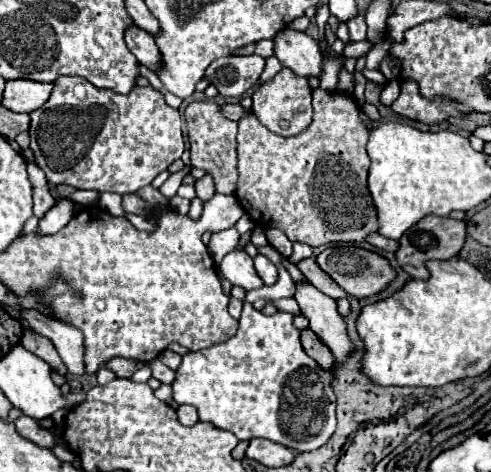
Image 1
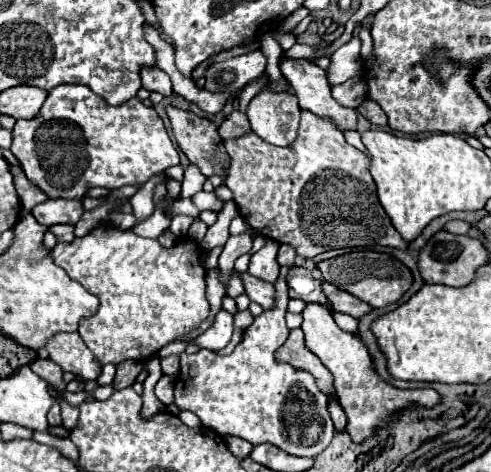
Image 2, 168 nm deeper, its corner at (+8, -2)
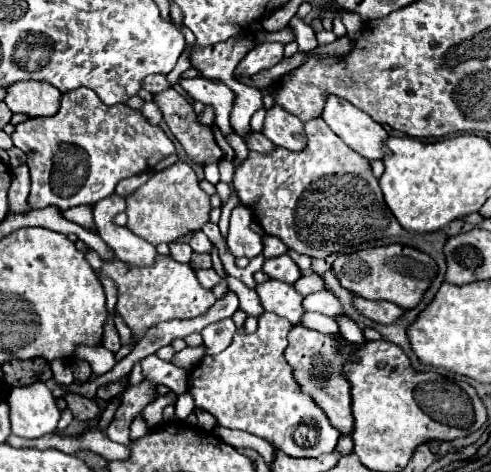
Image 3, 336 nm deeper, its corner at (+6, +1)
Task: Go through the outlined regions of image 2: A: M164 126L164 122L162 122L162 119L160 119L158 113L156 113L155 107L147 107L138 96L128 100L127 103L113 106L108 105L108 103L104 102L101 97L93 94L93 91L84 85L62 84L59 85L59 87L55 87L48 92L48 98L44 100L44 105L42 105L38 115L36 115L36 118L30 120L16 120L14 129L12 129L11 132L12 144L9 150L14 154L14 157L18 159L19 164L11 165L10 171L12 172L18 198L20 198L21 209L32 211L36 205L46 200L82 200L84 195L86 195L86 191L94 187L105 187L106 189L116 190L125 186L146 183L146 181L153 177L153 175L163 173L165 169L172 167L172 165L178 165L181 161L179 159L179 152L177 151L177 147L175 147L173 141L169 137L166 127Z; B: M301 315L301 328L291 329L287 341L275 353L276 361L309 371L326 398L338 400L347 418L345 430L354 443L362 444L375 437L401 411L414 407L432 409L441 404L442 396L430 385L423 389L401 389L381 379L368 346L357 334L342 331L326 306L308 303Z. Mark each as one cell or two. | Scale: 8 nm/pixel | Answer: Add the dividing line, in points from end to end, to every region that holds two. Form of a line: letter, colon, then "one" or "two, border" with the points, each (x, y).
A: two, border (19, 163), (25, 176), (49, 199)
B: two, border (301, 327), (305, 346), (332, 375), (332, 385), (335, 388), (337, 398)

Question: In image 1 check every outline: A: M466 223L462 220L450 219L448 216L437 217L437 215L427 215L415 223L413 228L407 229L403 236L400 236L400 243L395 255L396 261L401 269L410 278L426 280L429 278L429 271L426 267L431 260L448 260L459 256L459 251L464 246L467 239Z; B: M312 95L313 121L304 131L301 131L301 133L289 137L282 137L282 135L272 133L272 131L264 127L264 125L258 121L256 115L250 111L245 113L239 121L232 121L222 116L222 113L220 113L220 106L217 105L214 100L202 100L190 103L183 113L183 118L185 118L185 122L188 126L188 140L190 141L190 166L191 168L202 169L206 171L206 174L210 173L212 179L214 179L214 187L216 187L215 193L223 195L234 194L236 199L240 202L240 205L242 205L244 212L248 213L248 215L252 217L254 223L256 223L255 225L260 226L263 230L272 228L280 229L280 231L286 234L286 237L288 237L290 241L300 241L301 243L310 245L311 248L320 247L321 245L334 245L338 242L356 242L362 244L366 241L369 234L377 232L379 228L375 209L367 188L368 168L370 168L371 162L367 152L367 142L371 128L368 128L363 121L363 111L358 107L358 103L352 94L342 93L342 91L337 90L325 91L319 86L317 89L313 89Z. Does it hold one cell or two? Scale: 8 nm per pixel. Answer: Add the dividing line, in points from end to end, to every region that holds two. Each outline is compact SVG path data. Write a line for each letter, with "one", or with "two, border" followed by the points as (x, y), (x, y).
A: one
B: two, border (237, 121), (237, 178), (234, 193)

